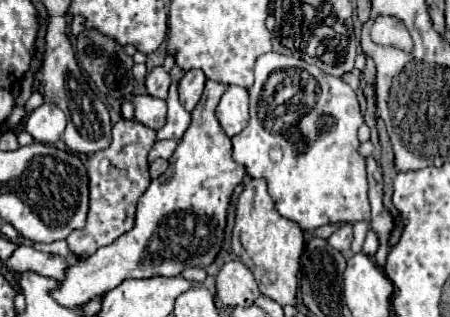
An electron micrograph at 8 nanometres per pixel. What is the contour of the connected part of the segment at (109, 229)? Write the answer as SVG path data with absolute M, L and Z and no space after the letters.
M120 119L112 127L112 145L104 151L94 153L88 159L88 177L90 177L90 211L84 229L78 229L68 235L68 247L78 255L92 255L98 247L110 245L114 239L134 227L134 211L142 191L150 185L148 175L148 151L156 141L156 131L138 123Z

